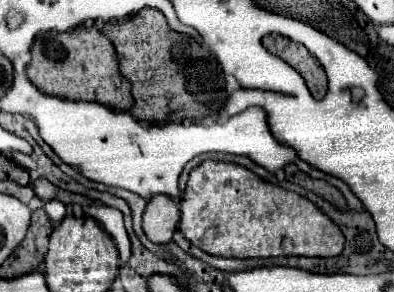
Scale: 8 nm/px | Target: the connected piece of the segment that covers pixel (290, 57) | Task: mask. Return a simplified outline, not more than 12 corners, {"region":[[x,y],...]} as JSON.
{"region":[[267,34],[263,46],[293,66],[317,100],[327,92],[327,76],[303,44]]}

